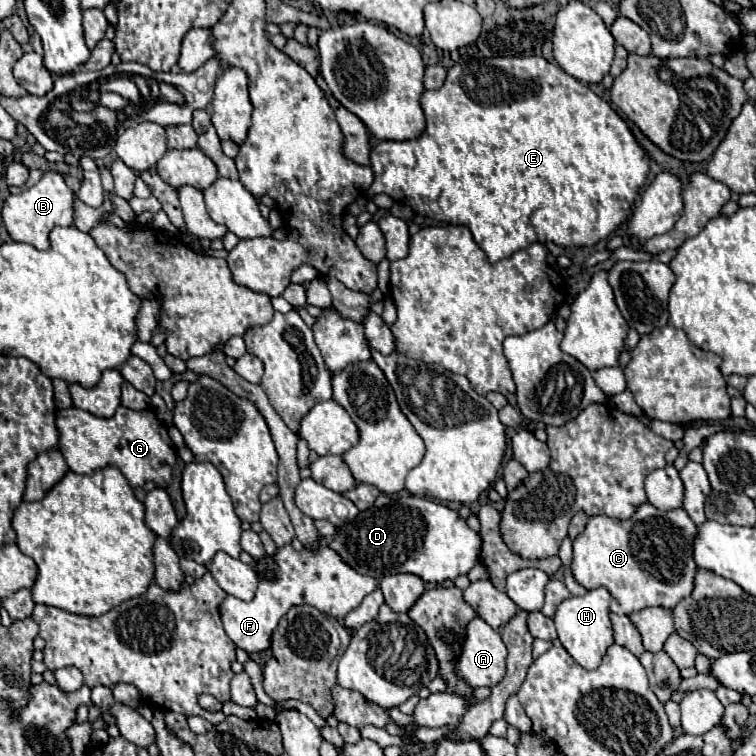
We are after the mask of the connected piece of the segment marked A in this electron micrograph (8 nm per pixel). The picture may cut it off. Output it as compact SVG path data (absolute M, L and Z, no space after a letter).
M479 616L467 626L463 654L457 662L457 672L473 686L497 686L507 672L507 646L497 630L493 630Z

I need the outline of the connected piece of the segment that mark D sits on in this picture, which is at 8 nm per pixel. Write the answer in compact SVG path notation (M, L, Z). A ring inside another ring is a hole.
M405 494L383 508L359 512L355 520L339 526L329 548L353 570L375 580L381 580L387 574L407 572L419 576L423 582L439 584L443 580L453 580L459 574L467 574L477 564L481 536L445 504Z

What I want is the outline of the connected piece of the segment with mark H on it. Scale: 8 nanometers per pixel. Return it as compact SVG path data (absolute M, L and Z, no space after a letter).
M605 588L589 590L585 596L571 596L559 604L555 614L555 626L559 632L559 640L565 650L587 670L595 670L601 664L607 648L613 644L613 630L609 622L609 600L611 594Z

